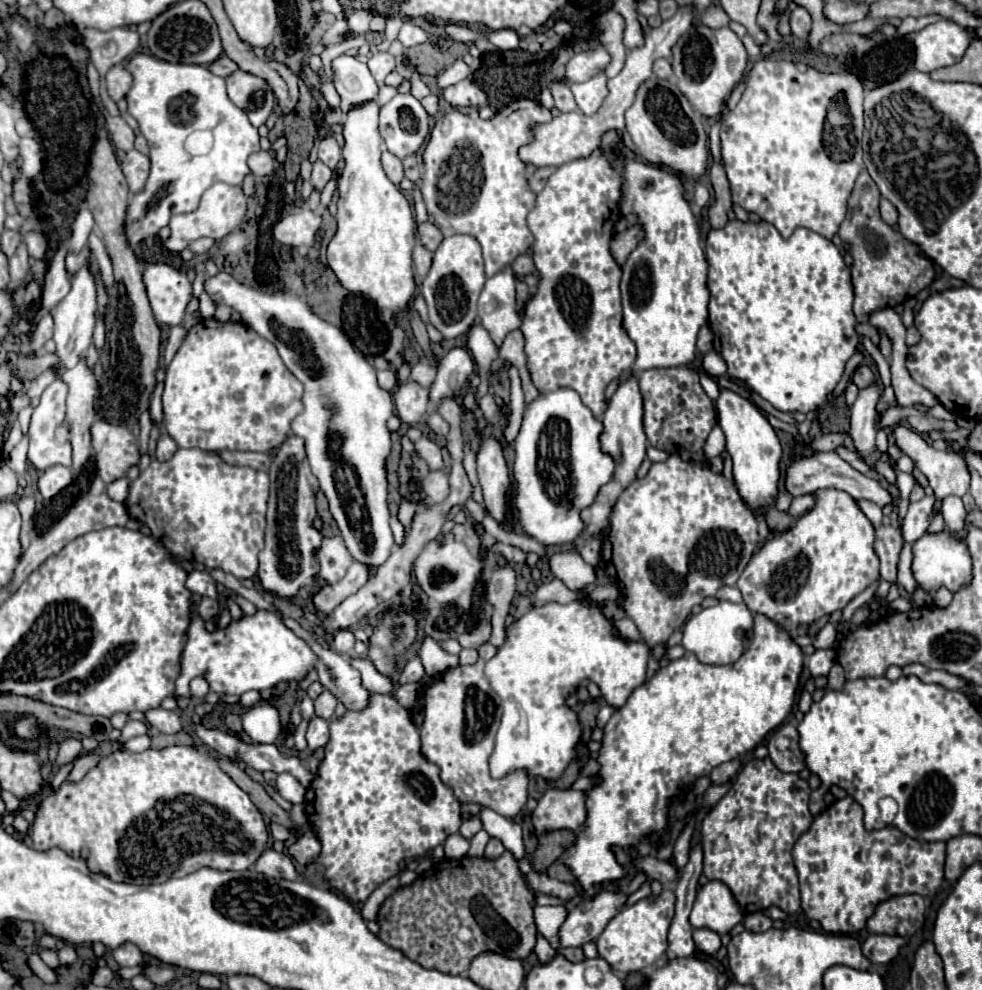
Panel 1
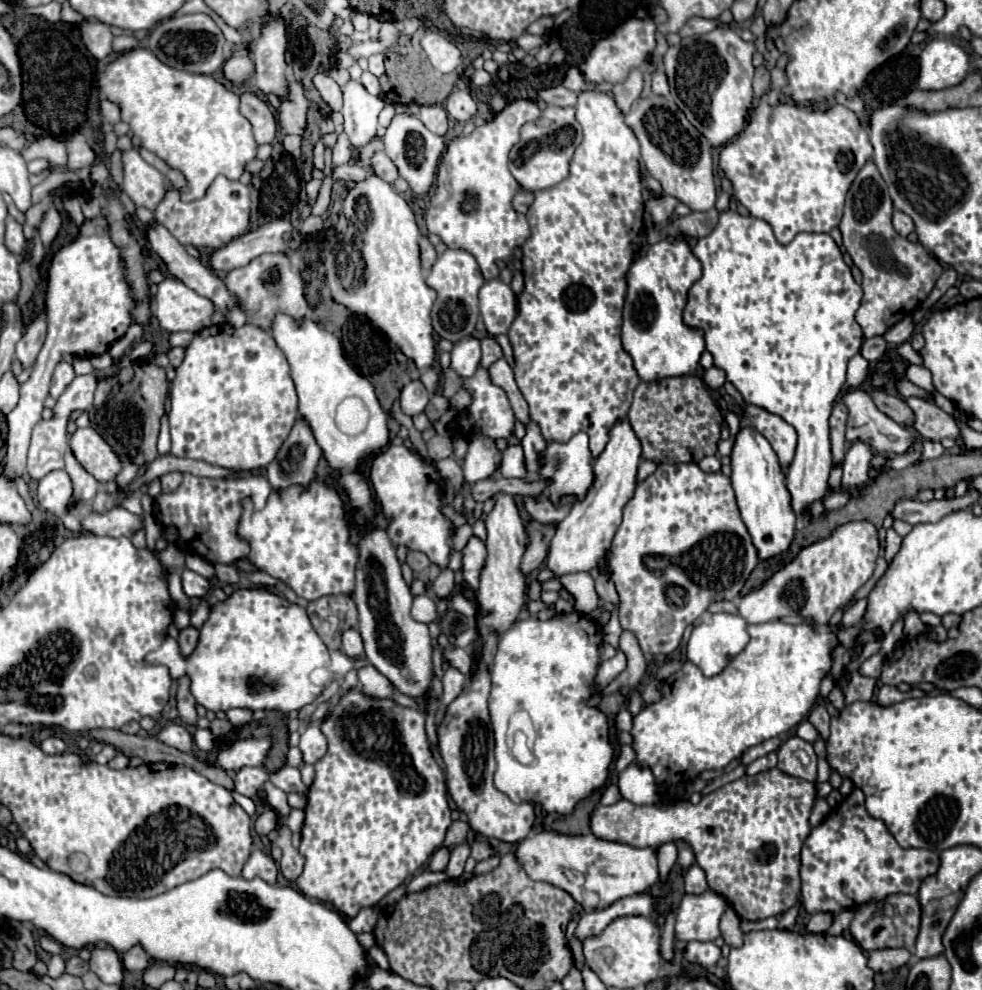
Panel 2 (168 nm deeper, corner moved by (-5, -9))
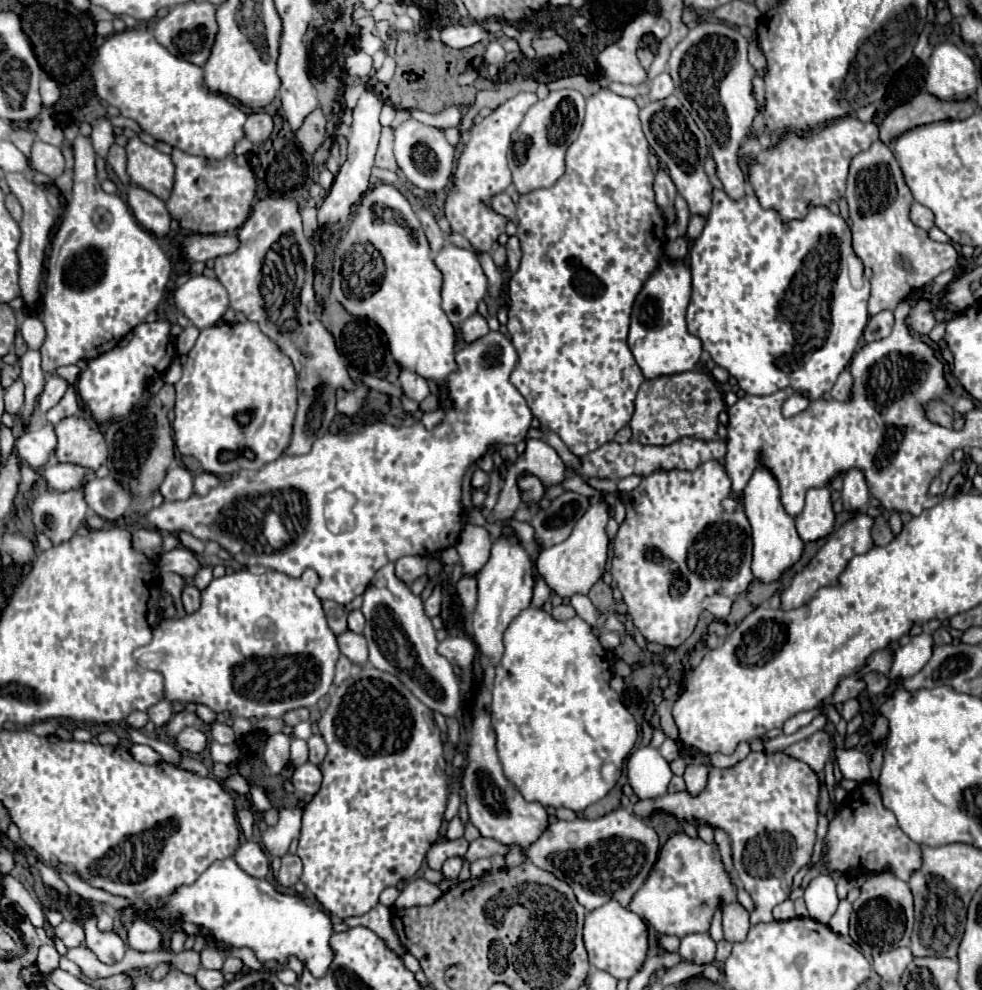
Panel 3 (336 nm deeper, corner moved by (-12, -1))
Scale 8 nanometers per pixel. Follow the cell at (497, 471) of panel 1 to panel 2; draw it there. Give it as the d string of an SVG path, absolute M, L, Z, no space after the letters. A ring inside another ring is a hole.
M500 491L492 499L494 499L494 509L486 517L488 559L480 573L480 589L476 593L476 599L478 599L482 621L492 631L504 633L518 619L522 605L524 605L526 581L524 581L524 575L520 573L518 565L526 551L526 533L524 533L524 523L520 519L514 497L510 493Z

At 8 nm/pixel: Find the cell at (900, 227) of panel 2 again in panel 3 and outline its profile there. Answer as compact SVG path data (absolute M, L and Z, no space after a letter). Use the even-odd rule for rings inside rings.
M913 203L911 205L911 221L917 223L921 229L929 231L933 225L935 225L935 217L933 217L933 211L927 209L925 205L921 203Z

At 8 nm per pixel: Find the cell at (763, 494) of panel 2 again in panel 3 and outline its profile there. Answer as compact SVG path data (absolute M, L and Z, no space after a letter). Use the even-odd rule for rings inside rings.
M759 467L749 485L745 487L745 515L751 523L753 531L753 561L751 561L751 571L753 577L761 583L773 583L779 581L779 577L793 567L803 553L803 541L797 535L795 529L795 519L785 513L781 501L779 501L779 489L773 477L765 467Z

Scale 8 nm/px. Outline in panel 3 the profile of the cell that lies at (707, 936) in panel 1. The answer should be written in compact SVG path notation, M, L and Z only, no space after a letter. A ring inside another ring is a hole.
M693 933L681 939L679 955L685 961L693 961L697 965L713 963L715 959L715 941L709 937L709 933Z

